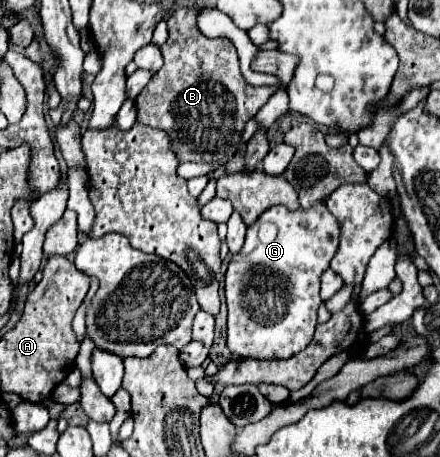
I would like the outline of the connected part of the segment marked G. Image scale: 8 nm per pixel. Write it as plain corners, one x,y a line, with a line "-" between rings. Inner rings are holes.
325,201
297,211
289,211
281,205
269,207
247,227
245,245
233,255
225,275
229,309
227,347
233,355
287,359
311,343
317,325
317,309
321,305
319,279
337,251
339,229
-
247,281
251,281
251,295
247,293

